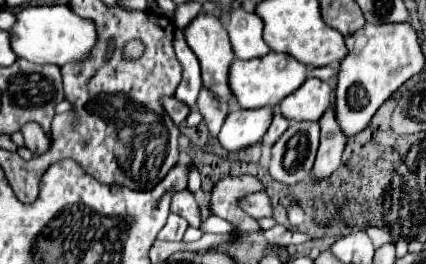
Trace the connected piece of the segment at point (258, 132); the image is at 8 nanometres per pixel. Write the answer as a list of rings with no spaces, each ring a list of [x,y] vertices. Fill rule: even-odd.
[[[273,107],[231,111],[221,127],[219,143],[229,153],[237,153],[241,149],[253,147],[267,133],[273,115],[275,115]]]

